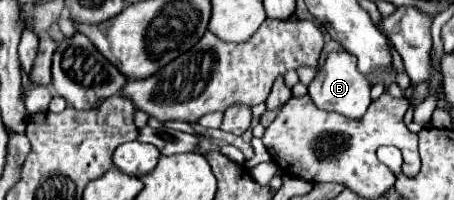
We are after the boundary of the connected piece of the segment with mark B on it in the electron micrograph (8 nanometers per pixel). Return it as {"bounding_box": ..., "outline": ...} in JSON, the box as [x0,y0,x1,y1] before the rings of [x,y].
{"bounding_box":[308,51,372,119],"outline":[[[332,51],[326,55],[326,61],[322,63],[314,81],[310,83],[308,95],[312,97],[312,101],[318,109],[336,111],[336,113],[342,113],[344,117],[352,117],[352,119],[362,117],[372,101],[370,81],[364,79],[364,75],[360,75],[356,71],[356,59],[352,59],[352,55],[340,53],[340,51]]]}

